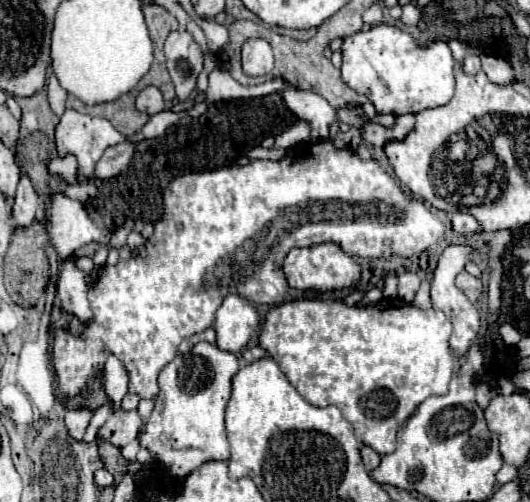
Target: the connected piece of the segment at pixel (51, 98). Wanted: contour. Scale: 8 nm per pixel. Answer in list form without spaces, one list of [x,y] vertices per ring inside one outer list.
[[[50,76],[48,78],[48,102],[50,102],[50,108],[54,110],[56,116],[60,116],[64,112],[66,96],[68,96],[68,92],[58,84],[58,78]]]

